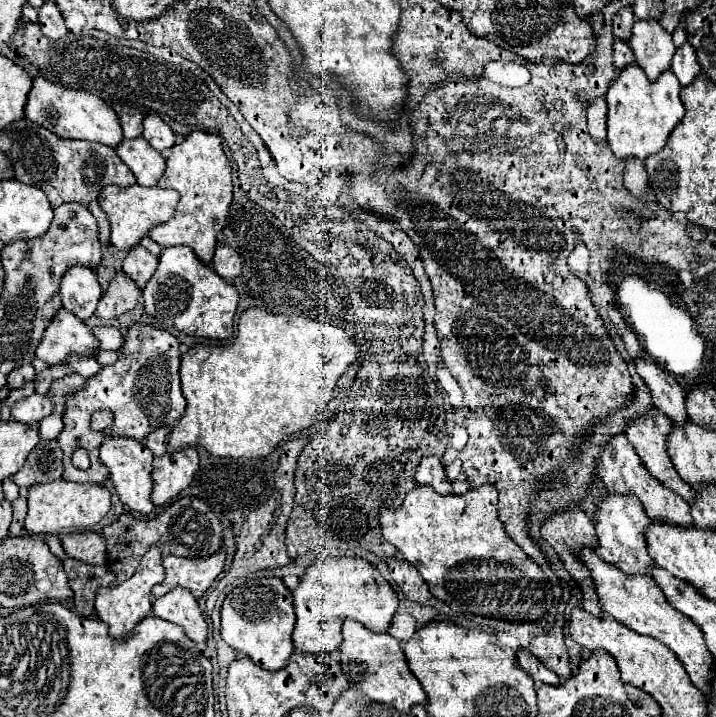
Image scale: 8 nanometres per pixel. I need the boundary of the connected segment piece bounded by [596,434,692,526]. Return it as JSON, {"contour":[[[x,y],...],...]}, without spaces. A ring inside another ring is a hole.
{"contour":[[[616,434],[616,436],[608,438],[606,446],[602,448],[600,456],[596,458],[596,474],[610,492],[632,492],[632,494],[636,494],[640,498],[640,502],[644,504],[644,510],[650,518],[660,518],[660,520],[668,520],[672,524],[692,526],[688,502],[684,502],[684,498],[680,498],[670,488],[664,488],[664,484],[660,480],[656,480],[654,476],[648,476],[644,462],[640,460],[638,452],[632,448],[632,444],[626,440],[624,434]]]}

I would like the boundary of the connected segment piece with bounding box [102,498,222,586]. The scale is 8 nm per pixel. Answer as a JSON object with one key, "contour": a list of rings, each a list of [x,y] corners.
{"contour":[[[180,498],[174,500],[162,514],[158,516],[140,516],[136,512],[124,512],[116,522],[102,530],[108,544],[108,568],[116,574],[112,586],[128,580],[136,568],[140,556],[144,556],[146,548],[152,544],[162,544],[162,556],[210,556],[222,546],[222,526],[218,518],[212,514],[210,506],[198,498]]]}

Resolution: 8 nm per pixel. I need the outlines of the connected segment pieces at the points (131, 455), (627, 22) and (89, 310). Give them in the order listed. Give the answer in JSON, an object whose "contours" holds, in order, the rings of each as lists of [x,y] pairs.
{"contours":[[[[104,434],[104,442],[100,444],[100,462],[108,468],[108,472],[110,472],[108,478],[114,484],[120,502],[140,514],[150,514],[154,510],[154,504],[150,502],[152,458],[154,458],[152,452],[148,452],[148,448],[142,442],[128,438],[128,436]]],[[[630,6],[618,10],[614,14],[614,34],[622,40],[628,40],[630,36],[630,30],[632,30],[632,24],[634,24],[634,12]]],[[[70,266],[60,280],[60,298],[64,308],[86,320],[94,314],[102,296],[96,272],[88,266]]]]}

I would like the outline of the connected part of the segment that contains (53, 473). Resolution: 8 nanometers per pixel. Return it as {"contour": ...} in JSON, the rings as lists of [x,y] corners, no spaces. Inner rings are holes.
{"contour":[[[40,440],[30,452],[24,466],[12,476],[18,486],[32,486],[62,476],[62,452],[56,440]]]}

